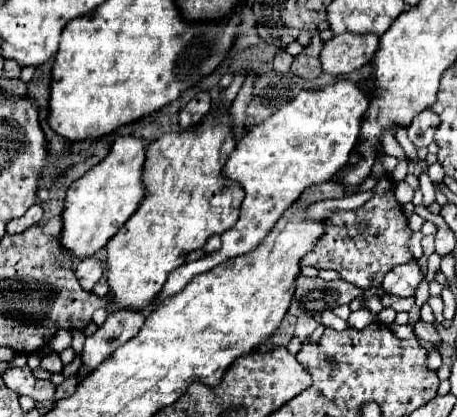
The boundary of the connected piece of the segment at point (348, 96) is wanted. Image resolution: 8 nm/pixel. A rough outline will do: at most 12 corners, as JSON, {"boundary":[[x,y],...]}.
{"boundary":[[341,78],[301,90],[239,140],[223,170],[245,190],[219,252],[195,276],[255,250],[307,186],[359,140],[367,94]]}

